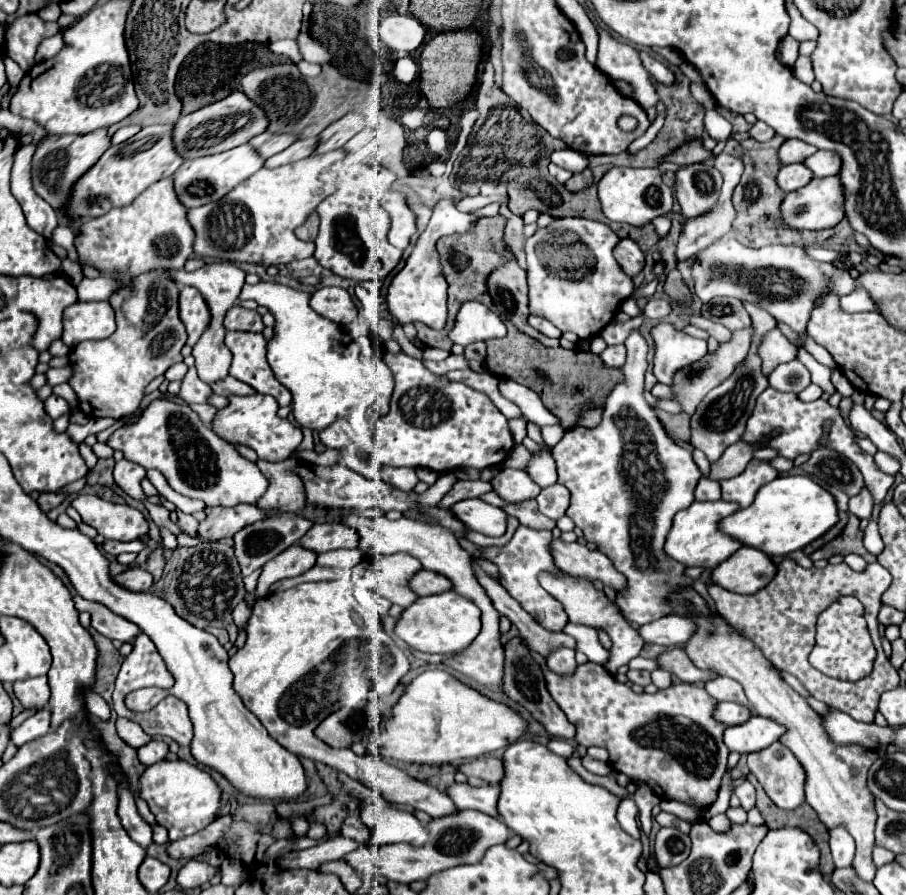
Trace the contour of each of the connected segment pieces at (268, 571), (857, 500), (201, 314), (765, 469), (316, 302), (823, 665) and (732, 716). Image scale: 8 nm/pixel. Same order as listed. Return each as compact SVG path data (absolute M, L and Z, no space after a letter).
M293 544L289 550L281 552L273 560L269 560L263 566L263 570L261 570L255 594L247 594L247 604L253 606L253 602L257 598L261 598L261 596L267 594L267 590L269 590L271 584L275 584L279 580L285 580L285 578L301 576L303 572L307 572L311 566L315 566L315 558L317 558L317 554L301 548L299 544Z
M863 486L861 494L857 494L857 496L853 496L853 498L849 500L849 512L855 514L857 518L871 518L873 504L875 504L875 502L873 502L873 496L871 496L869 488Z
M185 286L180 290L178 302L181 320L189 334L187 344L193 346L199 340L199 336L203 334L203 330L209 326L209 320L211 320L209 308L207 308L201 292L193 286Z
M751 460L745 472L741 472L739 476L721 480L723 500L739 502L741 508L747 508L755 500L755 494L759 492L759 488L775 480L777 476L779 472L769 464L769 460Z
M319 288L311 296L311 308L337 324L349 324L357 318L357 306L343 288Z
M854 596L839 598L821 612L817 626L817 644L809 656L809 662L823 674L839 680L861 680L871 674L876 650L873 646L867 624L863 624L863 605Z
M721 702L715 710L715 718L719 722L725 722L727 726L733 726L733 724L741 724L741 722L747 722L749 718L753 716L751 708L749 706L741 706L737 702Z

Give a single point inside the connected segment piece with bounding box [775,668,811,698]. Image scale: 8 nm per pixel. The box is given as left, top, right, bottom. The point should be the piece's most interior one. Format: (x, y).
(791, 680)

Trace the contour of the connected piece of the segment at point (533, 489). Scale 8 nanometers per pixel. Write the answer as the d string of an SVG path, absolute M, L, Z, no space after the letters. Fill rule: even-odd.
M501 468L499 474L491 480L493 492L497 492L505 502L523 502L529 498L537 498L541 488L525 474L523 470Z

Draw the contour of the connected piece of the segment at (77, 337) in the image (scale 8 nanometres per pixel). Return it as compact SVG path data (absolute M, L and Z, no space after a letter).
M75 302L63 310L63 342L73 348L83 340L103 340L115 332L115 312L109 302Z

